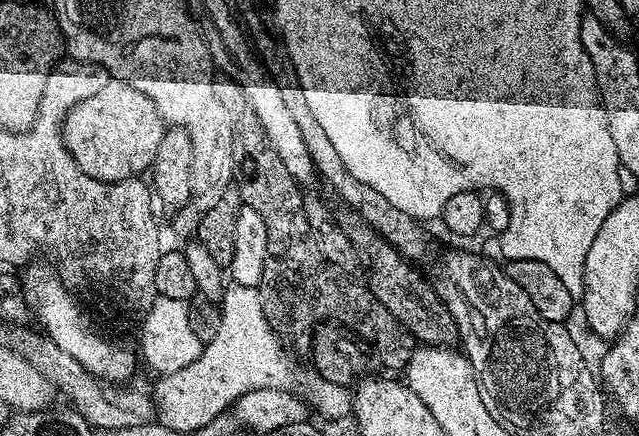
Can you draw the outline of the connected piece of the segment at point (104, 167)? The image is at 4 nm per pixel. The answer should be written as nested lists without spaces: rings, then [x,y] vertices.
[[[111,79],[96,95],[90,95],[70,110],[64,122],[65,148],[71,156],[78,160],[78,165],[92,179],[101,181],[129,181],[149,170],[156,159],[156,150],[160,147],[160,139],[164,139],[167,124],[162,120],[160,111],[156,111],[156,103],[144,95],[144,91],[136,91],[132,83],[124,83]]]

